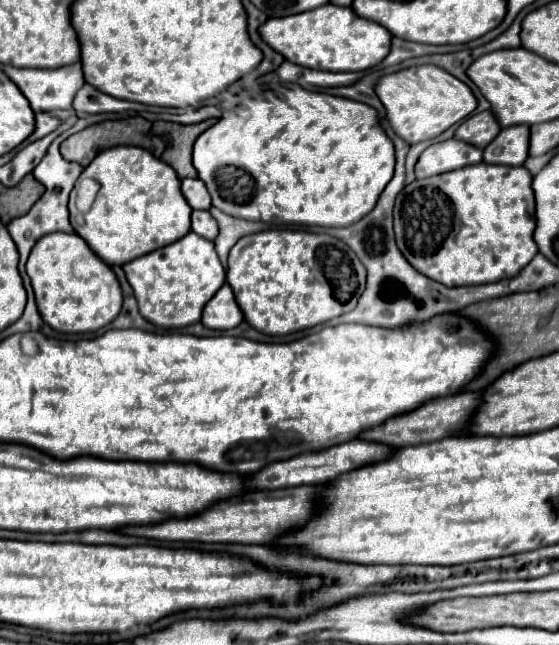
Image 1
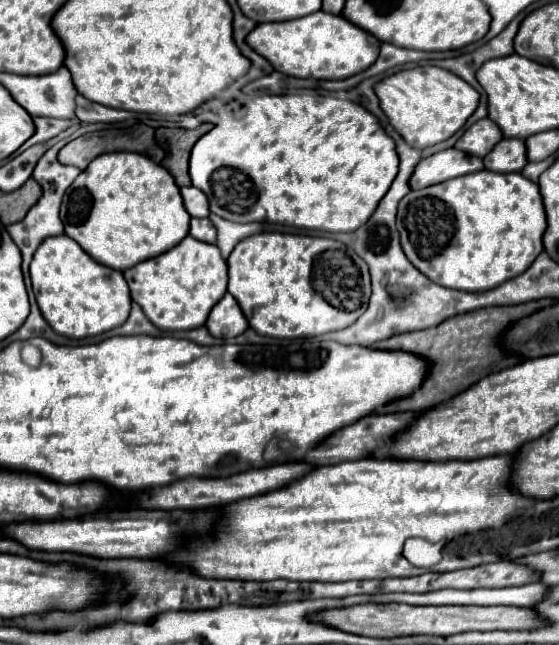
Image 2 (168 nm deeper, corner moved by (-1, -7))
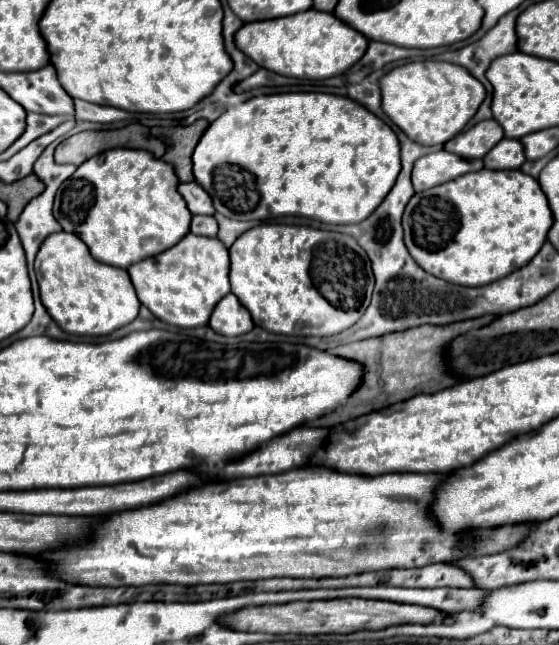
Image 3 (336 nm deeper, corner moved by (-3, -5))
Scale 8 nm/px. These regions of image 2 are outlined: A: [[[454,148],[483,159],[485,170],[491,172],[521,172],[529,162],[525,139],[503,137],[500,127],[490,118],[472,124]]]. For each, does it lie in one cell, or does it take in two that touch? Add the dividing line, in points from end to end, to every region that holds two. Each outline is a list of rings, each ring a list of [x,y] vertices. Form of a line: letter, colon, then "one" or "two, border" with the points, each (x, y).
A: two, border (503, 137), (492, 148), (483, 158)

